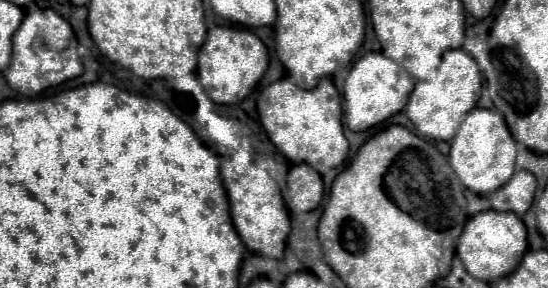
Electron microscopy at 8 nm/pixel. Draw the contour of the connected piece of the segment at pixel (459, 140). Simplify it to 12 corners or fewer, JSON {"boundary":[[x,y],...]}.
{"boundary":[[493,109],[469,111],[449,151],[459,181],[493,193],[517,143]]}

